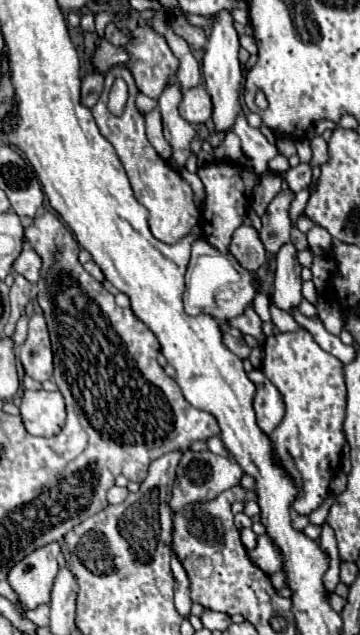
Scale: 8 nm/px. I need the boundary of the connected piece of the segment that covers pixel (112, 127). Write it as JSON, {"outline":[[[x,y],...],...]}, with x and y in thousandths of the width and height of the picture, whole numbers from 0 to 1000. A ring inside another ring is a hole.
{"outline":[[[317,104],[294,117],[289,145],[283,145],[272,164],[256,170],[256,180],[261,180],[261,189],[272,195],[278,211],[317,230],[317,236],[322,236],[322,243],[328,243],[328,249],[333,249],[350,274],[356,274],[356,283],[367,290],[378,315],[406,331],[417,331],[411,334],[417,337],[411,353],[417,353],[422,369],[456,384],[483,384],[483,381],[494,381],[500,375],[511,375],[511,372],[522,372],[533,365],[533,359],[550,353],[556,334],[550,334],[550,328],[539,321],[533,296],[506,283],[506,277],[461,252],[450,252],[433,243],[422,227],[411,224],[406,208],[400,208],[400,183],[372,167],[378,148],[383,148],[383,142],[378,142],[367,117],[344,104]],[[328,120],[356,132],[356,161],[350,161],[344,176],[333,183],[317,183],[317,180],[300,176],[294,164],[300,164],[300,142],[311,139],[311,132],[317,132],[317,126]]]}

